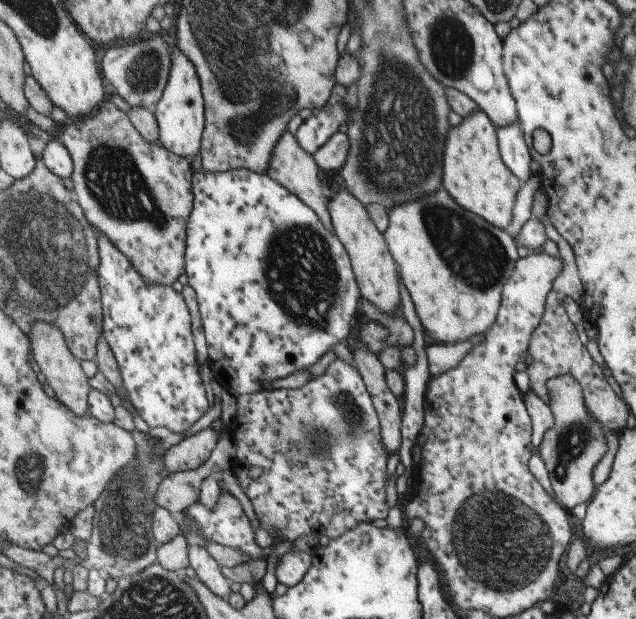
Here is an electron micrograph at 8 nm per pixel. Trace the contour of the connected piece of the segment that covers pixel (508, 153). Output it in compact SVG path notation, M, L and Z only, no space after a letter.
M509 123L505 127L494 127L496 133L497 147L499 155L505 167L517 177L518 180L525 182L531 174L529 171L528 147L525 145L521 129L516 123Z

